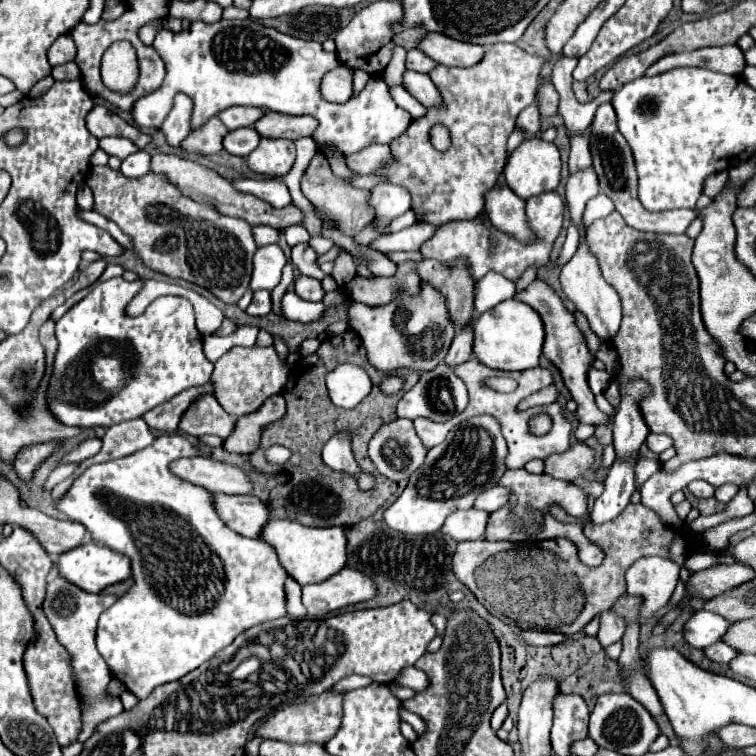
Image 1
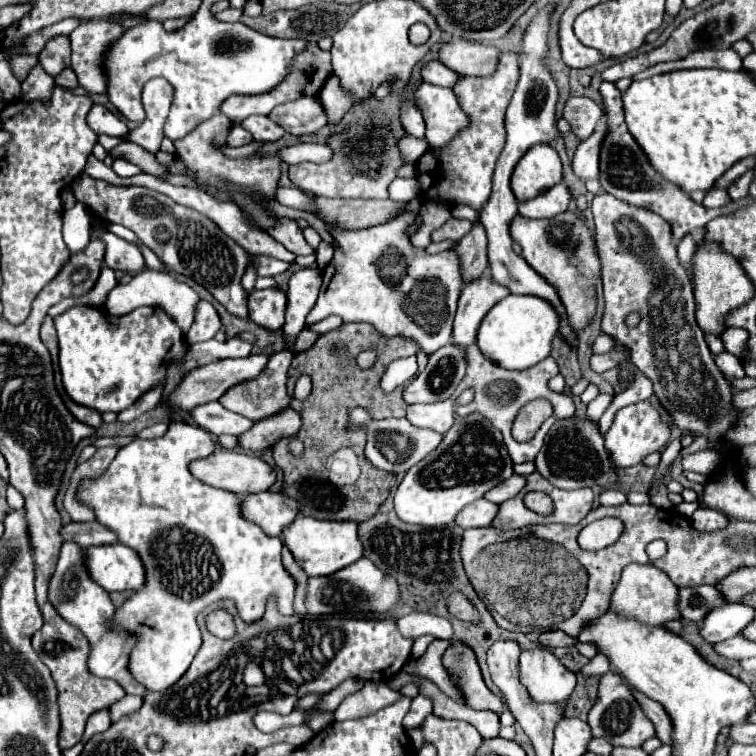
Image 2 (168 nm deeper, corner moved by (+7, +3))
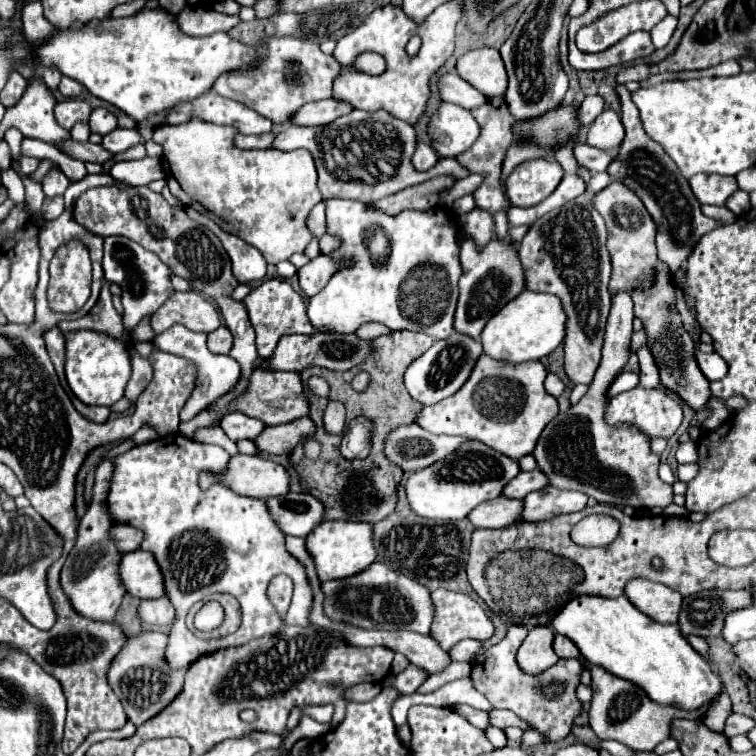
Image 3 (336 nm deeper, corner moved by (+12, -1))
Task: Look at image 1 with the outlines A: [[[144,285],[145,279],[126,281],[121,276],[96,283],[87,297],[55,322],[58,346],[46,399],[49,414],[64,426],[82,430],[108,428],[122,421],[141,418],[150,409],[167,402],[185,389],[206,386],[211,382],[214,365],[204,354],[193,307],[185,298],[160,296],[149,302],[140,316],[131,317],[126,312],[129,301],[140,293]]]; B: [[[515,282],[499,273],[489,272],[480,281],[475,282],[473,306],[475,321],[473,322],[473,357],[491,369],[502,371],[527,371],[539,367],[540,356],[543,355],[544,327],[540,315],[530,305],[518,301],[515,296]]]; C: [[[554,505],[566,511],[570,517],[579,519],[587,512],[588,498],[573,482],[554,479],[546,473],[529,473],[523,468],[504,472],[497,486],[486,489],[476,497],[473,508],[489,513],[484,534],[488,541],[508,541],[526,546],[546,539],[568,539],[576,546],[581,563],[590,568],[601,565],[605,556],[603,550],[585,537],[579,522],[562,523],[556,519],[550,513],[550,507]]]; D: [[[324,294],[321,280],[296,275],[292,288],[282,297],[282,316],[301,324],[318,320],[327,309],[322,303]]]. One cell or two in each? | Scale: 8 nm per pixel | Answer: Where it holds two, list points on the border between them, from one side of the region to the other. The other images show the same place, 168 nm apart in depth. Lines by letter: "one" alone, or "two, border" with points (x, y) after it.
A: one
B: two, border (513, 297), (503, 300), (476, 315)
C: two, border (497, 486), (503, 486), (508, 491), (507, 501), (489, 513)
D: two, border (291, 288), (306, 300), (321, 302)

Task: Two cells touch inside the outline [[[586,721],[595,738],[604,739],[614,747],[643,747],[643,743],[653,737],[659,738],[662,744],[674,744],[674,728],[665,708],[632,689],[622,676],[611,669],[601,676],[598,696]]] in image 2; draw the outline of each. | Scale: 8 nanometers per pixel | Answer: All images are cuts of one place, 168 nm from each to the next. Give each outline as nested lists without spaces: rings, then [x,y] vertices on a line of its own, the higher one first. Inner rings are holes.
[[[611,669],[601,676],[598,696],[586,721],[595,738],[604,739],[614,747],[643,747],[646,740],[656,737],[655,726],[635,699],[632,687]]]
[[[632,689],[632,692],[635,696],[635,699],[639,702],[640,706],[642,706],[642,710],[645,711],[645,714],[655,726],[656,738],[659,738],[659,741],[662,744],[673,745],[673,724],[670,721],[670,716],[665,711],[665,708],[659,704],[659,702],[655,702],[645,696],[645,694],[641,694],[639,691]]]

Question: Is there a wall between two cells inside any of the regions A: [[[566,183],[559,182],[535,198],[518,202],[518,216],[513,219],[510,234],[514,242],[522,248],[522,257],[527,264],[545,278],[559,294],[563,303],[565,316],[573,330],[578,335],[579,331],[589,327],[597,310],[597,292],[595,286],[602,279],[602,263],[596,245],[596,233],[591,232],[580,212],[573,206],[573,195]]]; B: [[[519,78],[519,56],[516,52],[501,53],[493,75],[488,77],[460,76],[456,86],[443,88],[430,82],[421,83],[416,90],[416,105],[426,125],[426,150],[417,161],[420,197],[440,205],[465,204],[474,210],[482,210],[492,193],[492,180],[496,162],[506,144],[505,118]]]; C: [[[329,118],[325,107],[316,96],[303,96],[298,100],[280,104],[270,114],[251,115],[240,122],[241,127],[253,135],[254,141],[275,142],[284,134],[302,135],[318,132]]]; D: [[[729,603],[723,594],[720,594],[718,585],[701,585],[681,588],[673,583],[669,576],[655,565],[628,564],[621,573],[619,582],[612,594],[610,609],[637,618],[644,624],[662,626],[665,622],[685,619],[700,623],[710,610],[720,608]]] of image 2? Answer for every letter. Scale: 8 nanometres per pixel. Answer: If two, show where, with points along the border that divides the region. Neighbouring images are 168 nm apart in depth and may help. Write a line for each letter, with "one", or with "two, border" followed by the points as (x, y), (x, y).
A: two, border (572, 205), (550, 218), (530, 218), (518, 215)
B: two, border (452, 88), (460, 108), (468, 115), (469, 126), (463, 129), (445, 147), (428, 148)
C: two, border (267, 115), (277, 124), (285, 133)
D: two, border (679, 589), (677, 606), (682, 618)

